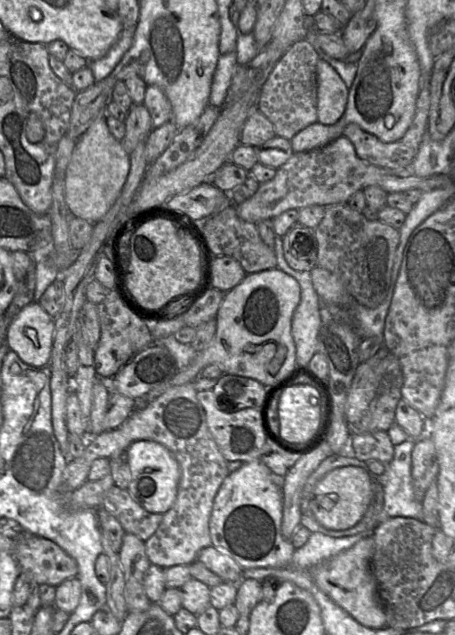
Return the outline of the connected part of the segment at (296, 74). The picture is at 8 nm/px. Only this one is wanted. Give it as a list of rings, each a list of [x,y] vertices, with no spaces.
[[[306,39],[291,45],[261,87],[258,109],[274,125],[277,136],[291,140],[299,131],[318,121],[317,62],[319,55]]]

